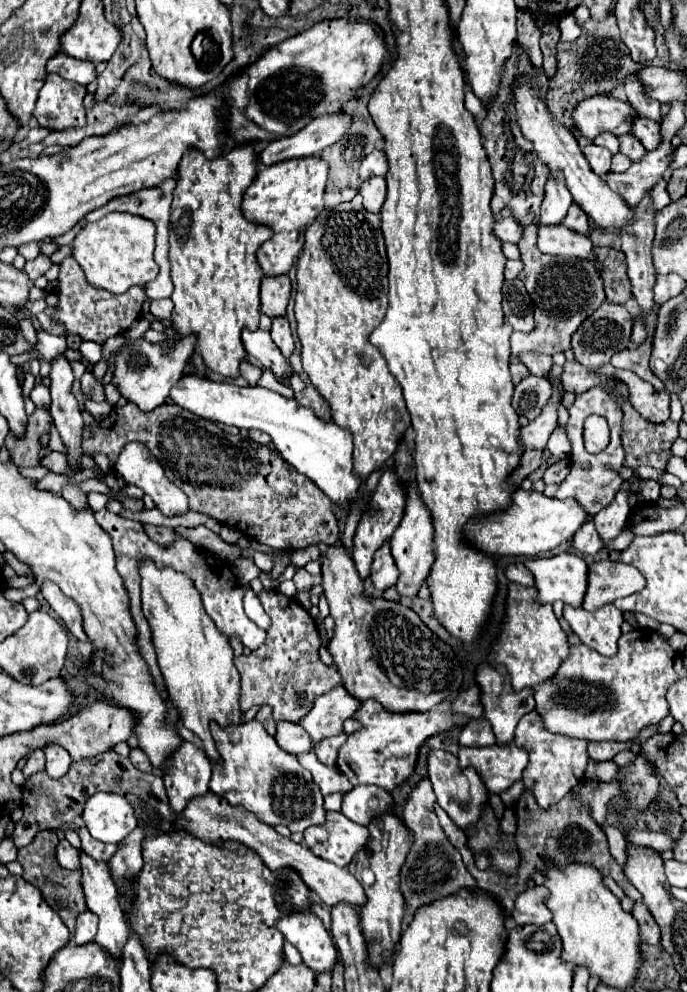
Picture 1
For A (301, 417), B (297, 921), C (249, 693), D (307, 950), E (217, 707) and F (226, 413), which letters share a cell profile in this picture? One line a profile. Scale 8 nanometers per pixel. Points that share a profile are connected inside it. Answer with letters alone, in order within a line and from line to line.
A F
B D
C
E

